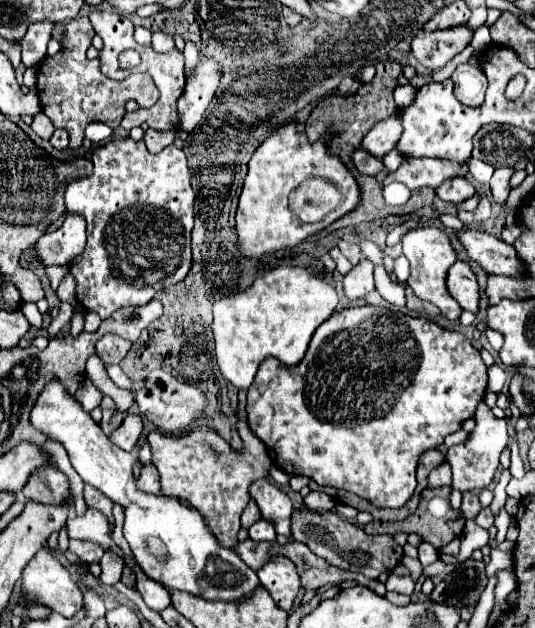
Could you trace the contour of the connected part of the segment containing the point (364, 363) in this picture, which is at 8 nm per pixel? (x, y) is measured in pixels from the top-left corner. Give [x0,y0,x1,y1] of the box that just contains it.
[246,305,488,507]

